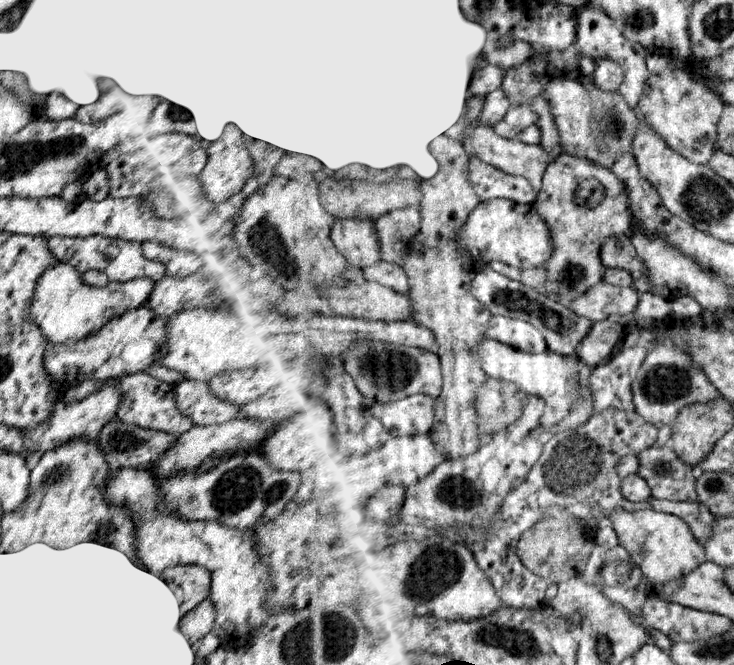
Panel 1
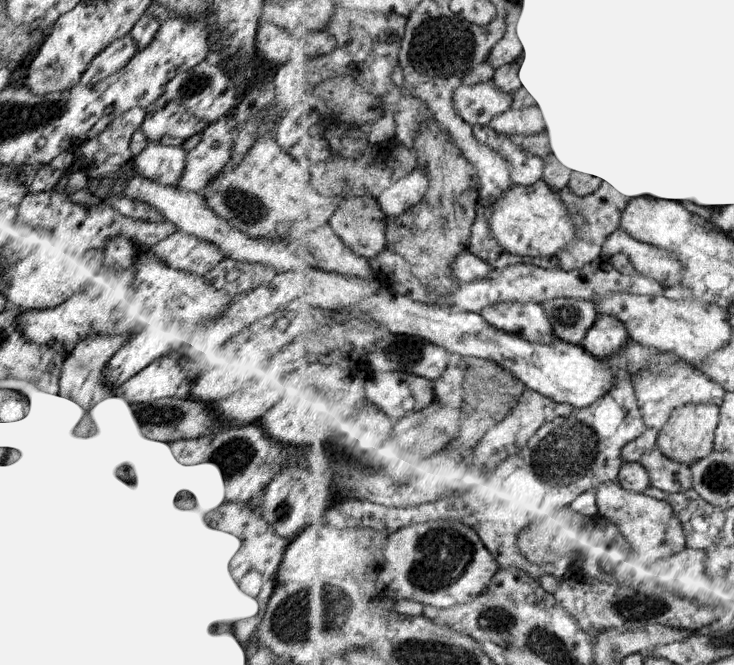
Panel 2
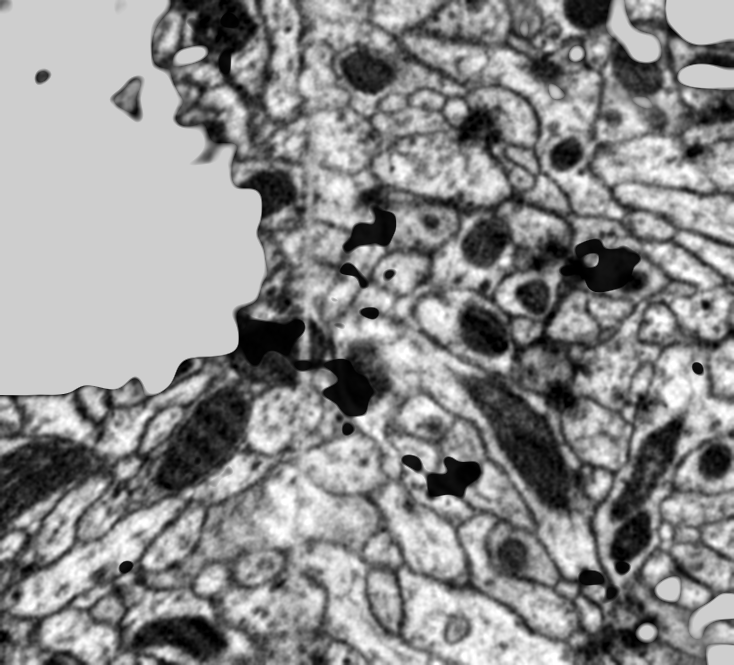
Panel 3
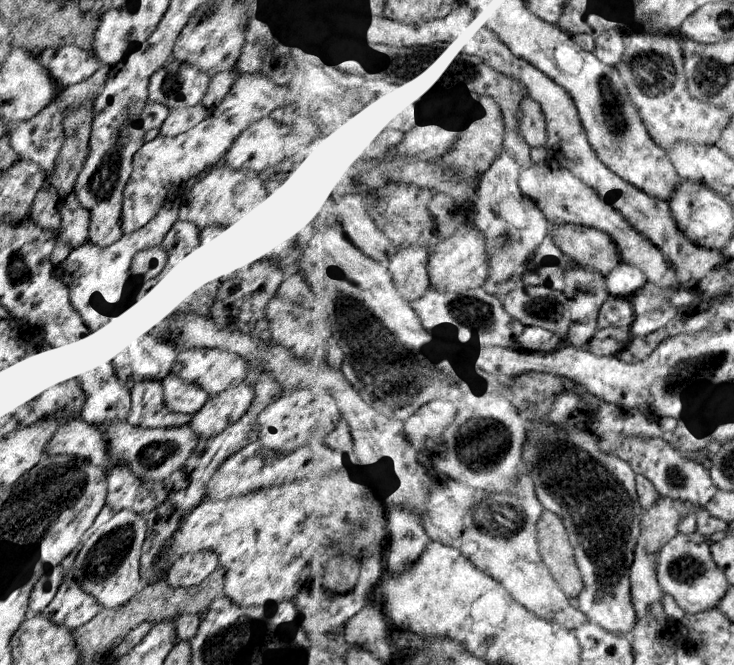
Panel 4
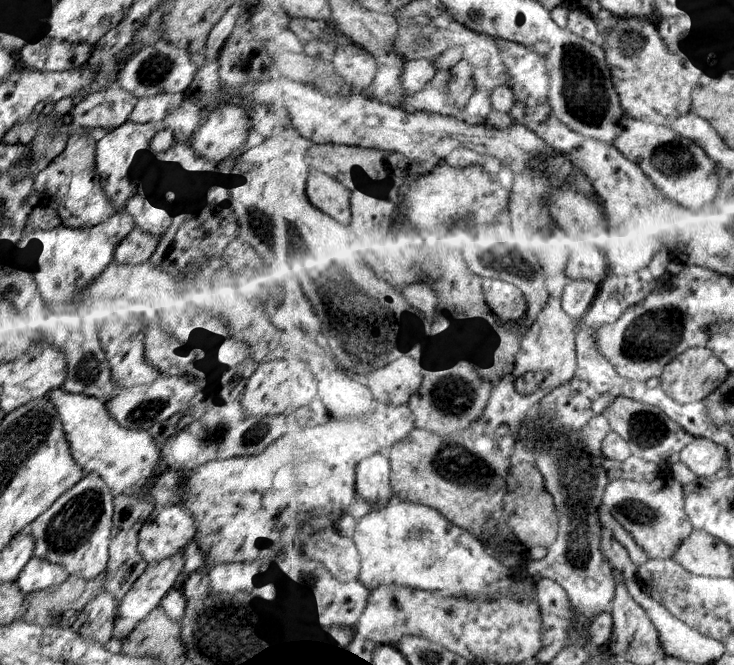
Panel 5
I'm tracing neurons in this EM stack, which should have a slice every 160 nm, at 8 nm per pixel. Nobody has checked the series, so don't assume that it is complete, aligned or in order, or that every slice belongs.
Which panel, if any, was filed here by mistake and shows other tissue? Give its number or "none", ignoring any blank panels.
none

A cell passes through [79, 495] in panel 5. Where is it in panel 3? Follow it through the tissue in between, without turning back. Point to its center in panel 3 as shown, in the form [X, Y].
[113, 505]

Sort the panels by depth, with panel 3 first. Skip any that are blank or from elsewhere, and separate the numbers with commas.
3, 4, 5, 1, 2

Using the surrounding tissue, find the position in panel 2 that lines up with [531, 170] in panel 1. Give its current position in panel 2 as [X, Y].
[531, 155]

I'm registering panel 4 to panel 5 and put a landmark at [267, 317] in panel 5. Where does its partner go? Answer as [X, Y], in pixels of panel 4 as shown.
[295, 355]

